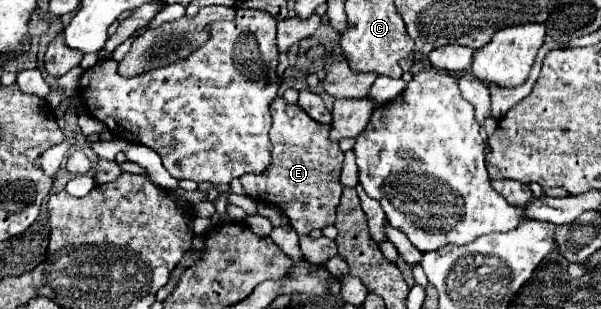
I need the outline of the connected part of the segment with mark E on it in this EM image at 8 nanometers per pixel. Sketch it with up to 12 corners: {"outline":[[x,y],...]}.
{"outline":[[274,99],[272,163],[240,183],[300,237],[334,223],[332,125]]}

